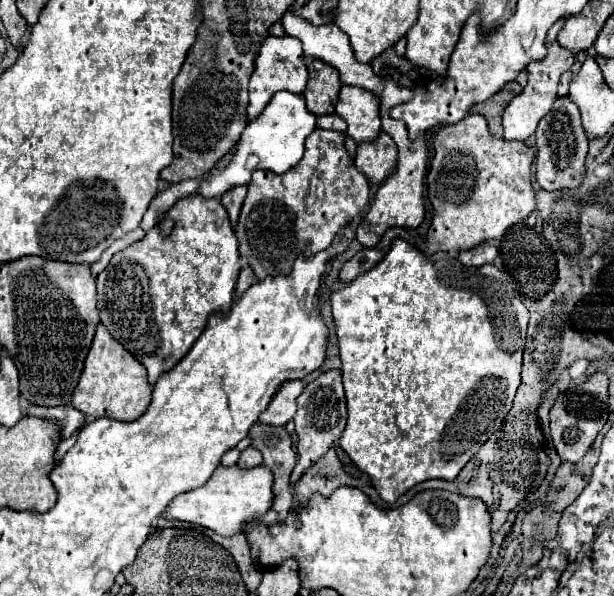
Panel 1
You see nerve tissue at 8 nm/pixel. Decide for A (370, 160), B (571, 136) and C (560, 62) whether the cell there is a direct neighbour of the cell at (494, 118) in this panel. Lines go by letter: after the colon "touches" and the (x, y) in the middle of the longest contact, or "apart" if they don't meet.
A: apart
B: apart
C: touches (503, 112)

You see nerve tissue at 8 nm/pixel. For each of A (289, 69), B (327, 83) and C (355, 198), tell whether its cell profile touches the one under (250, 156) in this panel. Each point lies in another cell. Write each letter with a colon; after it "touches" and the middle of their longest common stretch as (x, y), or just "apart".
A: touches (271, 98)
B: touches (307, 106)
C: touches (288, 169)

